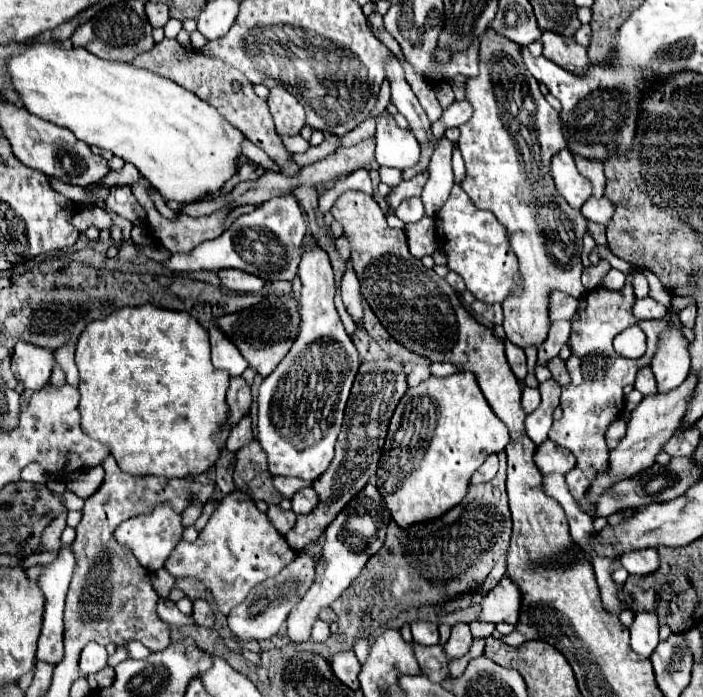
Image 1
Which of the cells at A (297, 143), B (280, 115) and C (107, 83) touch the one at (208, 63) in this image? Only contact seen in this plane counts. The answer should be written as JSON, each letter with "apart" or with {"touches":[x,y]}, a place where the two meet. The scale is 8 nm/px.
{"A":{"touches":[285,146]},"B":{"touches":[272,118]},"C":{"touches":[193,93]}}

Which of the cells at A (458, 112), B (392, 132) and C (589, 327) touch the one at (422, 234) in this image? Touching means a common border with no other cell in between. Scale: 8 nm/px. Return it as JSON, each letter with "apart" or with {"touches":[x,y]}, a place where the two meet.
{"A":"apart","B":"apart","C":"apart"}

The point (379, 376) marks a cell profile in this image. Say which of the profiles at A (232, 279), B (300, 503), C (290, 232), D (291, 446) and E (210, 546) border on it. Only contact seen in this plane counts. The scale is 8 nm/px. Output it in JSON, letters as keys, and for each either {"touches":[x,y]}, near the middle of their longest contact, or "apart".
{"A":"apart","B":{"touches":[316,503]},"C":"apart","D":{"touches":[340,425]},"E":{"touches":[289,545]}}

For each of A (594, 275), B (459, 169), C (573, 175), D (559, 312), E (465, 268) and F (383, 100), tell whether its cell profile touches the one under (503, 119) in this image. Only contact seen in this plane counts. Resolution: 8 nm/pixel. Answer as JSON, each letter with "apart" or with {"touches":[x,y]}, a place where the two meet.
{"A":{"touches":[580,278]},"B":{"touches":[463,161]},"C":{"touches":[554,183]},"D":{"touches":[549,298]},"E":{"touches":[506,236]},"F":"apart"}

